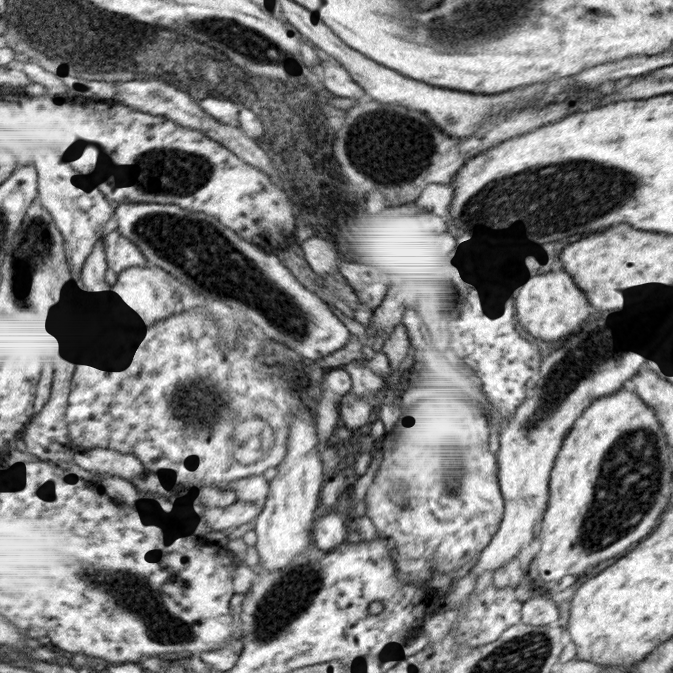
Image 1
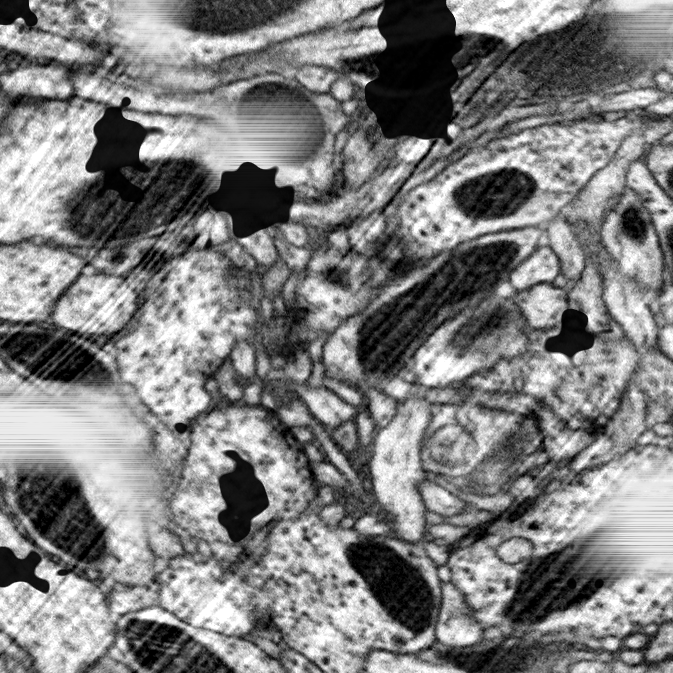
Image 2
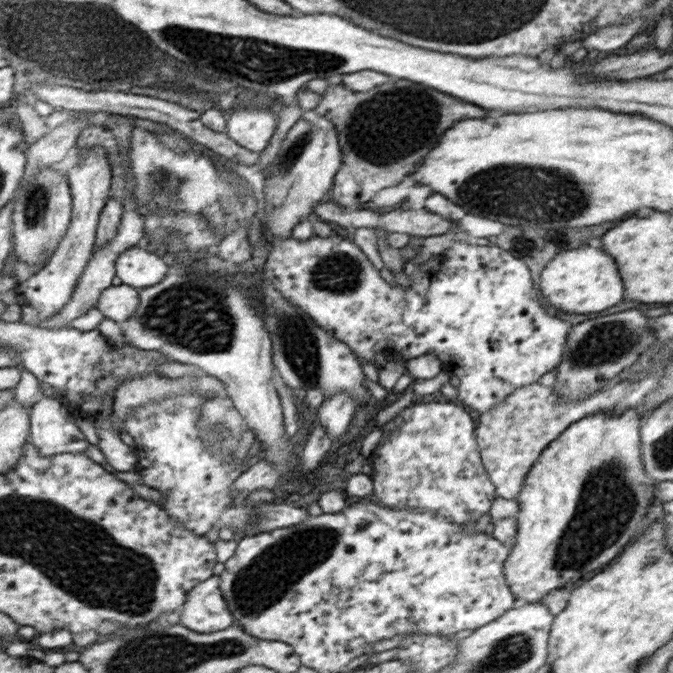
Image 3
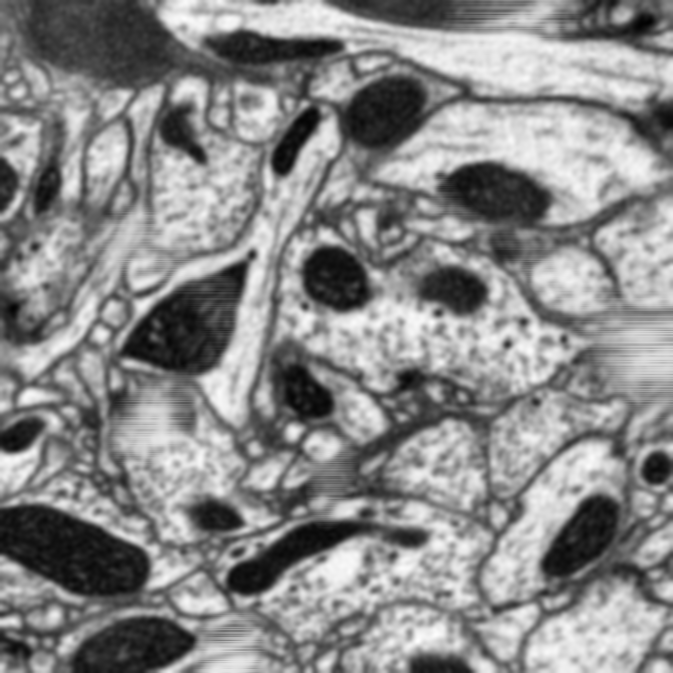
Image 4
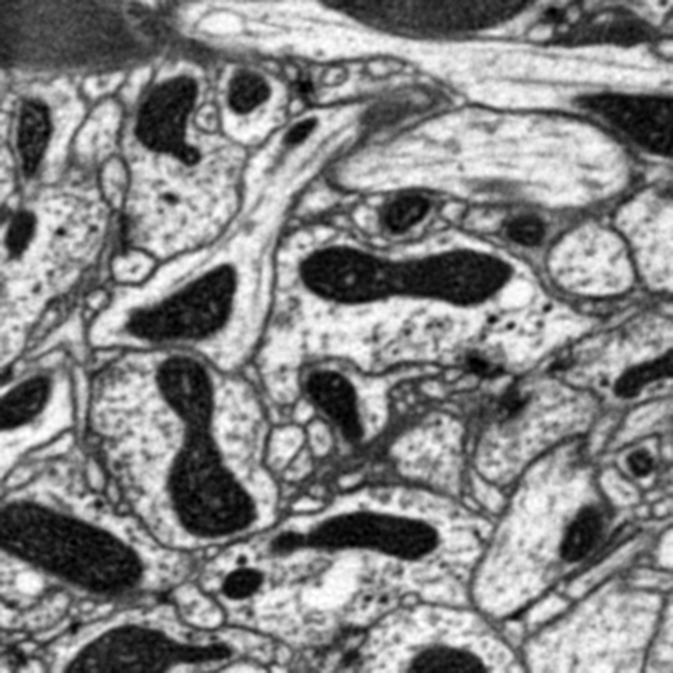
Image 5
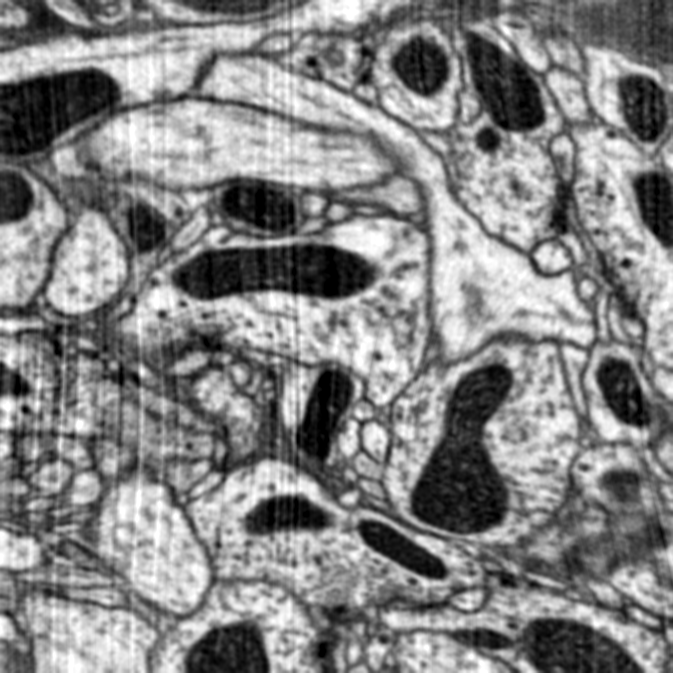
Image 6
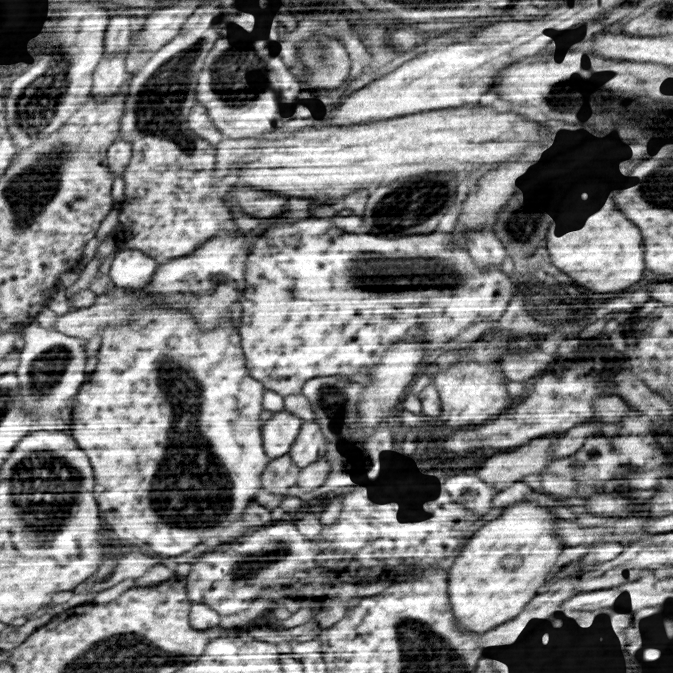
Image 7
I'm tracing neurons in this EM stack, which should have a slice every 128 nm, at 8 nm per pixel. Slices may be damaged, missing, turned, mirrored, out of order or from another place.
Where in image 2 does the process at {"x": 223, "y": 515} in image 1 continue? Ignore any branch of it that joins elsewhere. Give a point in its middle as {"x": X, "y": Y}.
{"x": 437, "y": 500}

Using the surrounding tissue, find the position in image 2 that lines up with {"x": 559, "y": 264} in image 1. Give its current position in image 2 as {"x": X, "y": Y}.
{"x": 90, "y": 278}

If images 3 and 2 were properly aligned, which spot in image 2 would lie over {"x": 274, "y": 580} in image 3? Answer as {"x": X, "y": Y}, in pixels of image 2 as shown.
{"x": 396, "y": 588}

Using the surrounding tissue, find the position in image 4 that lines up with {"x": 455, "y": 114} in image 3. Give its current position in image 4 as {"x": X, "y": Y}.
{"x": 450, "y": 100}

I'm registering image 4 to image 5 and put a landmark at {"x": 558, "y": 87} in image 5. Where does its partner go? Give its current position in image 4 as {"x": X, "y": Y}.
{"x": 563, "y": 74}

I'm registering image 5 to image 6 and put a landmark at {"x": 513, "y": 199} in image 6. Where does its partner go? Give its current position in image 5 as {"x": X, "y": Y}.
{"x": 174, "y": 209}

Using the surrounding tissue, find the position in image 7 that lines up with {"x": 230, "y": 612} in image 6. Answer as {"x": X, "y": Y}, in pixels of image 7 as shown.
{"x": 436, "y": 622}

